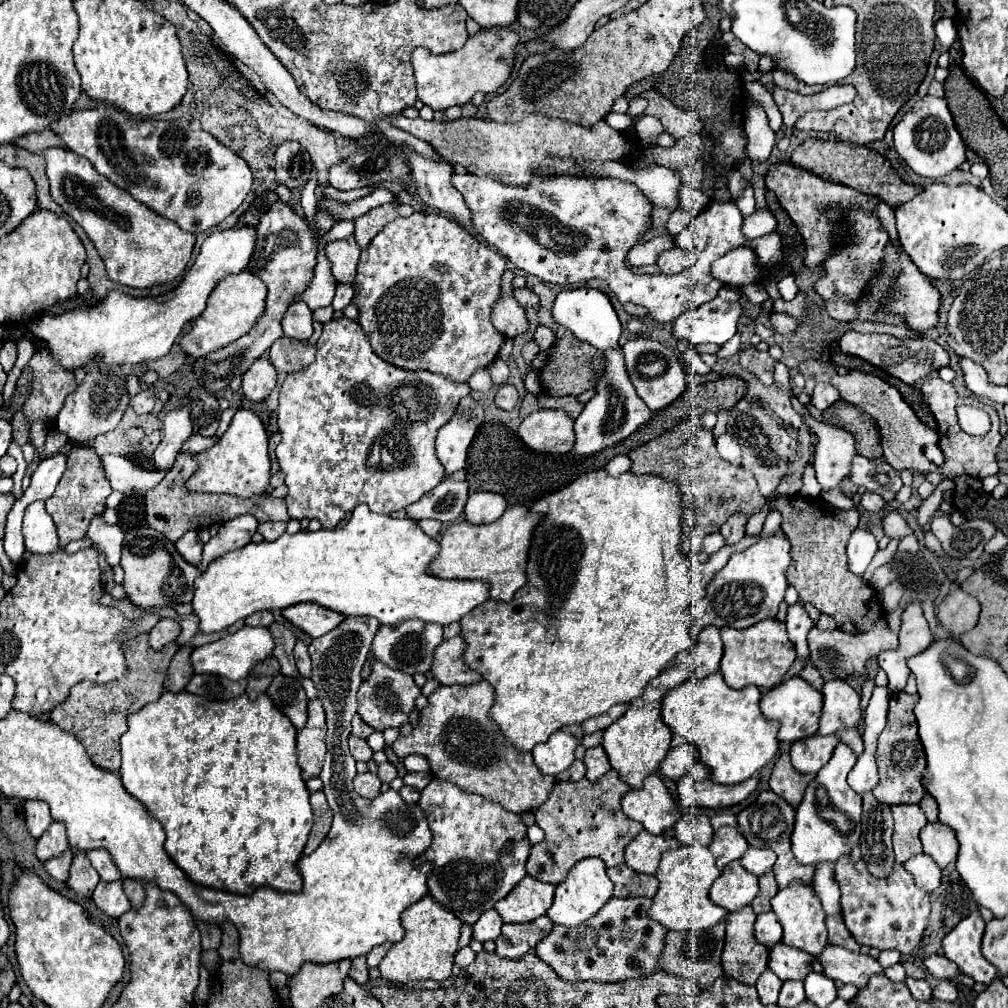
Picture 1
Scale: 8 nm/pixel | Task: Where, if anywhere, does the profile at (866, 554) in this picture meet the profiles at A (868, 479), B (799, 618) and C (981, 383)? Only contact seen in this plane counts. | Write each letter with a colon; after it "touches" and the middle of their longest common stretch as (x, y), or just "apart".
A: apart
B: apart
C: apart

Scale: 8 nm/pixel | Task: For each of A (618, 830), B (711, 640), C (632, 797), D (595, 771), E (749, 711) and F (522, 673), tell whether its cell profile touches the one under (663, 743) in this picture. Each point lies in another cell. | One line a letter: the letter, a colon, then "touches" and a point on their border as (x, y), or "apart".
A: touches (621, 777)
B: touches (693, 668)
C: touches (644, 780)
D: touches (606, 755)
E: touches (662, 702)
F: touches (652, 678)

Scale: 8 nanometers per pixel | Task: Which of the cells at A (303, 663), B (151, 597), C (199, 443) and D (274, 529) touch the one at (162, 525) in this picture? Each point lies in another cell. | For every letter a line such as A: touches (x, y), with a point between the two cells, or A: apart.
A: apart
B: touches (160, 533)
C: touches (187, 452)
D: touches (271, 521)

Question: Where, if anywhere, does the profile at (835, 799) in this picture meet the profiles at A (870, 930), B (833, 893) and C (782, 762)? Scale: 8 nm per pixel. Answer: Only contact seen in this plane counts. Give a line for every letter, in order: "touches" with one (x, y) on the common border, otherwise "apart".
A: touches (842, 855)
B: touches (826, 861)
C: touches (804, 792)

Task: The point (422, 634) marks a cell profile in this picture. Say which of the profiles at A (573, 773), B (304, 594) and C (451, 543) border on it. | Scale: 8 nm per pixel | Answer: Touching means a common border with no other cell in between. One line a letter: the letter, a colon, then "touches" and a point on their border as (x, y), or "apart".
A: apart
B: touches (412, 618)
C: apart

